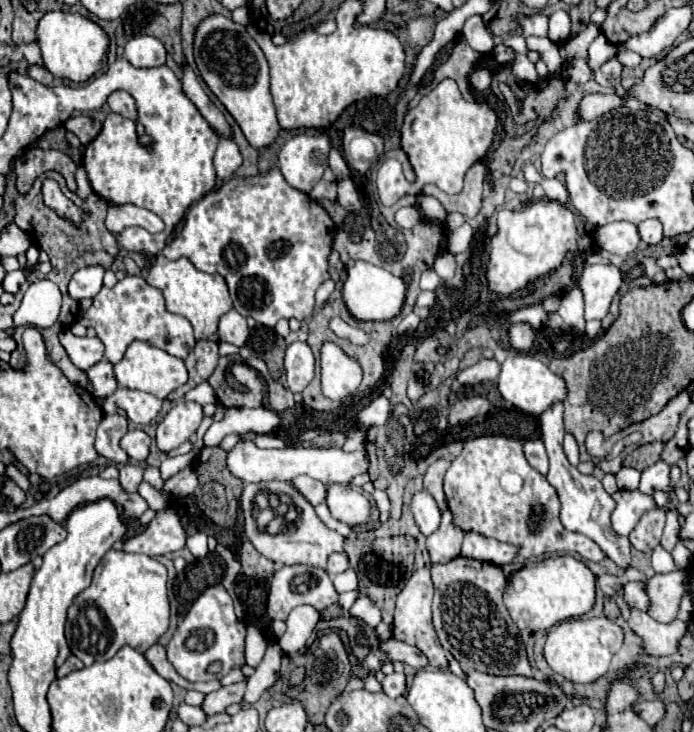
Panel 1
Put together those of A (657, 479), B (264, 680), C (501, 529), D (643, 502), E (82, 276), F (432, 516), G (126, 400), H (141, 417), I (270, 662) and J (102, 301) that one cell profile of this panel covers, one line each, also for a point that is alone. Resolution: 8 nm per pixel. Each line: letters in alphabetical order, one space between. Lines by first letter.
A
B I
C
D
E
F
G H
J

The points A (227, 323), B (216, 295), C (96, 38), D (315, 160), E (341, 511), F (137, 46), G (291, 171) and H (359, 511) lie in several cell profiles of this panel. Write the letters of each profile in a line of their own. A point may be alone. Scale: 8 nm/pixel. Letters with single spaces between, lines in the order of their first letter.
A
B
C
D G
E H
F

